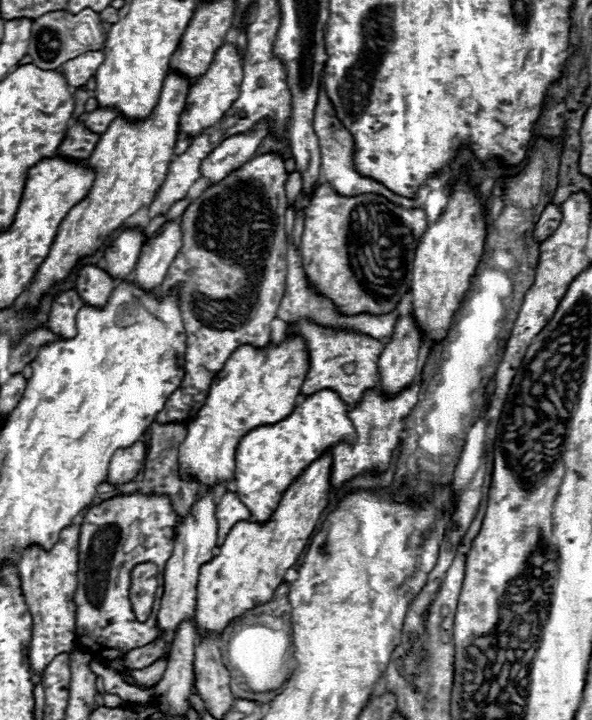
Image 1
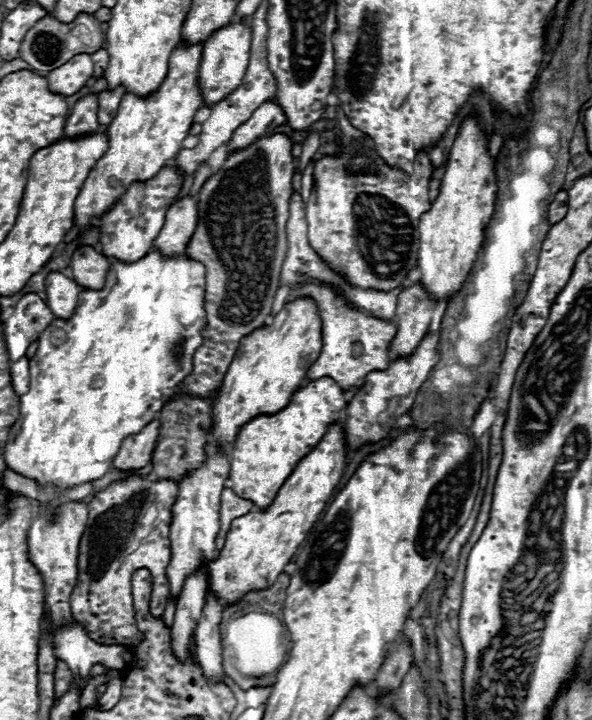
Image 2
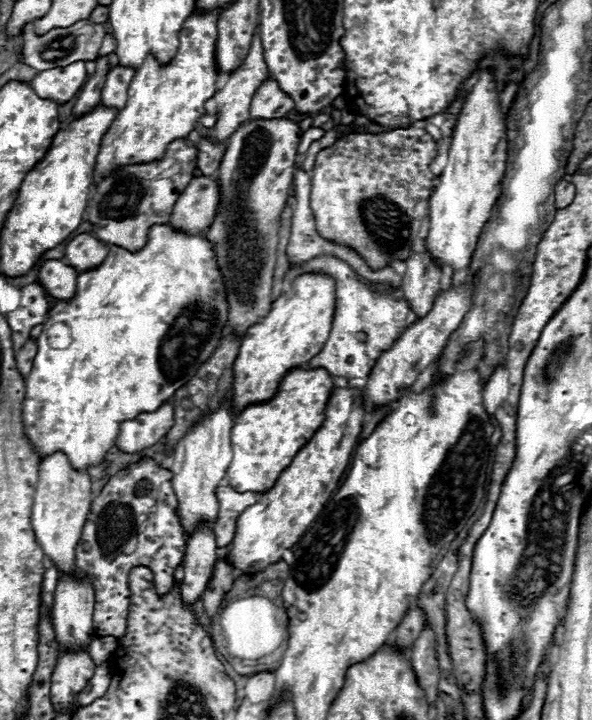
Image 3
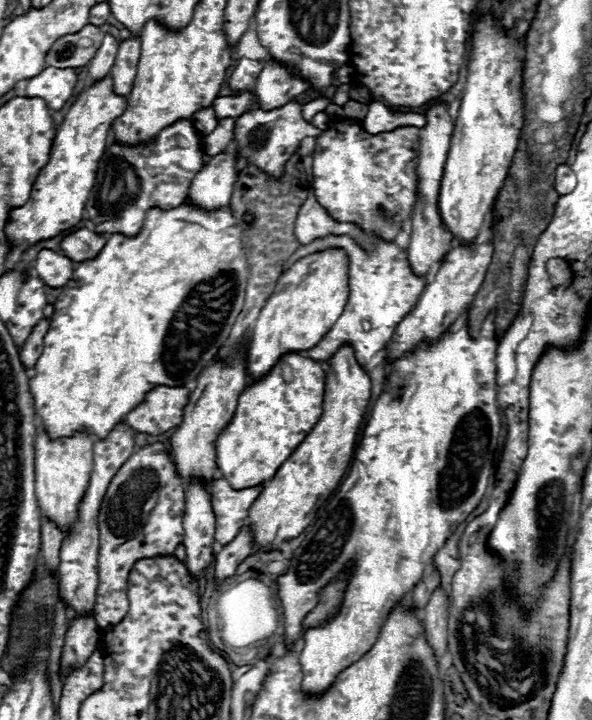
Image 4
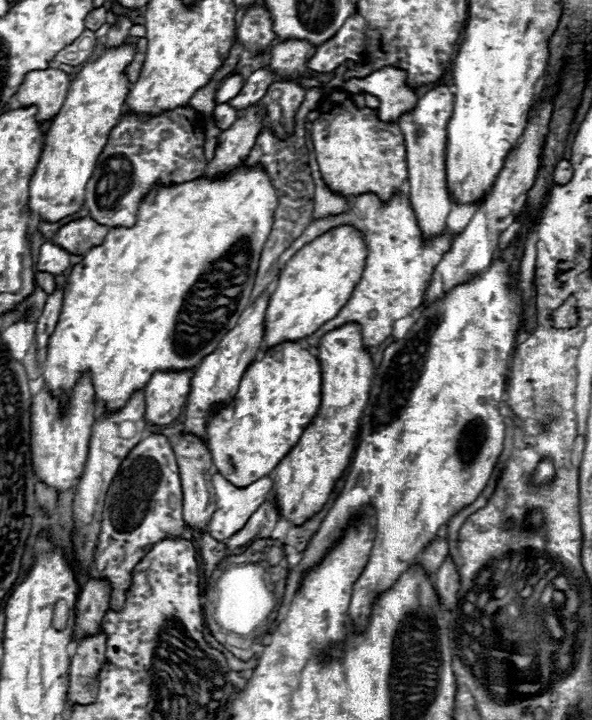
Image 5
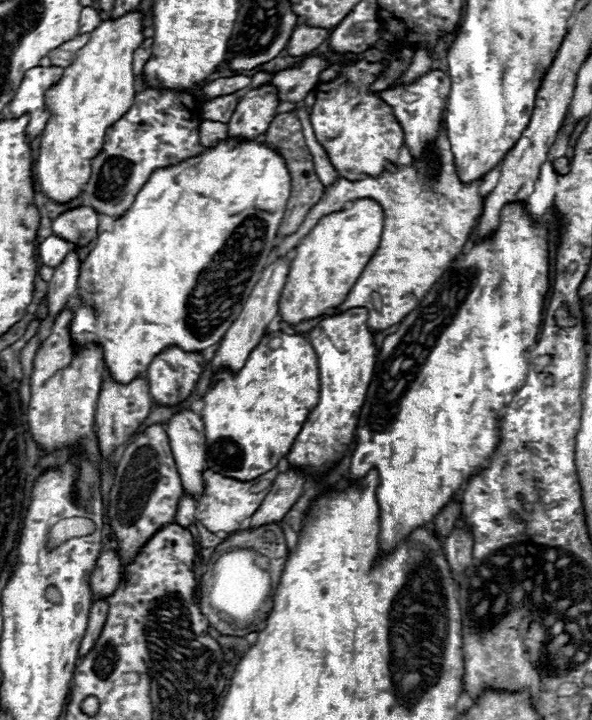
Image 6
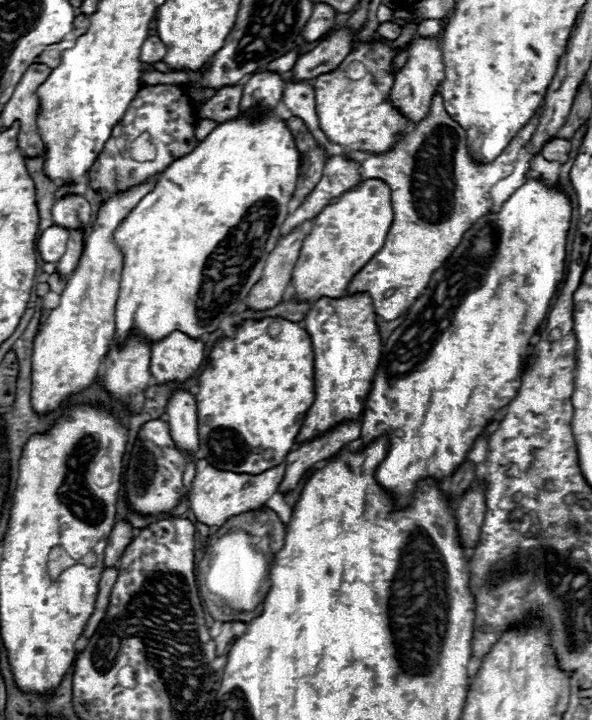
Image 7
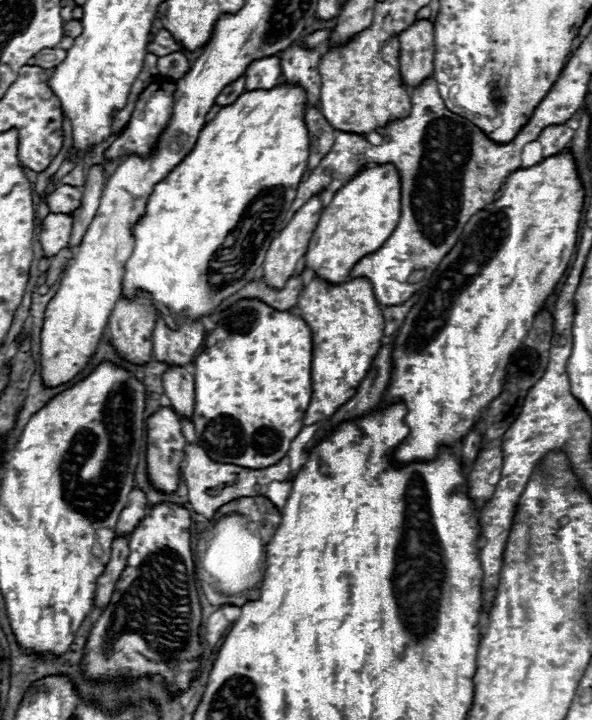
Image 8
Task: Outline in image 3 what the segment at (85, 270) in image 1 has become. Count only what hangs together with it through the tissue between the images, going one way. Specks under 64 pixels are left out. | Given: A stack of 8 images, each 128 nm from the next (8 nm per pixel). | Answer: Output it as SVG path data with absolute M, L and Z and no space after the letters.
M80 234L68 242L64 260L68 264L74 264L78 272L84 272L86 268L96 268L98 264L102 264L102 260L106 258L106 252L108 252L108 246L96 240L92 234Z

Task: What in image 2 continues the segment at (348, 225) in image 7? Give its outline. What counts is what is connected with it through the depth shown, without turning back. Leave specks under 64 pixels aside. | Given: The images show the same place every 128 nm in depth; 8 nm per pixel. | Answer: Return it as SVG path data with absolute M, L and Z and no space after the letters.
M310 296L288 302L278 314L272 316L270 324L256 328L240 340L238 352L224 376L222 390L214 400L212 408L212 432L210 440L226 446L236 440L238 428L262 412L278 412L290 400L290 392L306 382L310 364L320 356L322 350L322 318L316 302Z

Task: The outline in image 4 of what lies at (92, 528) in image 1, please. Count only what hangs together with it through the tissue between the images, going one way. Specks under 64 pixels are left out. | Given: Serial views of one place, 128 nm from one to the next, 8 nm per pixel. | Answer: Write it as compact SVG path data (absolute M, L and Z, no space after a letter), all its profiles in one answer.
M162 442L142 446L136 450L116 472L114 480L110 482L110 488L106 490L100 514L98 514L98 528L100 528L100 552L98 552L98 578L100 584L96 588L96 606L94 606L94 618L98 620L98 626L110 628L110 624L118 624L126 612L128 612L128 596L126 596L126 580L132 570L132 566L140 558L150 558L150 556L164 556L164 554L174 554L176 546L184 538L184 528L182 528L182 516L184 516L184 488L182 480L178 478L176 466Z

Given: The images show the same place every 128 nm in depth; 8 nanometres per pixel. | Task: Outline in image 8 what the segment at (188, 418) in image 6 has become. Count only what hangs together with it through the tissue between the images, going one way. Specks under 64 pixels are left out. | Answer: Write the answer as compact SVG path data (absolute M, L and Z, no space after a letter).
M168 366L162 374L164 392L178 414L192 418L194 414L194 376L188 366Z

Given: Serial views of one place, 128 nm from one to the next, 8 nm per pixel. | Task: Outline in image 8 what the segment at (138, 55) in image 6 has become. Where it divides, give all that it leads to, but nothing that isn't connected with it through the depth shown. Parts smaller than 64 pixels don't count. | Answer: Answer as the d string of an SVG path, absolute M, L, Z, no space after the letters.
M162 28L156 36L154 36L154 42L148 44L148 52L152 54L158 54L158 56L166 56L166 54L172 54L172 52L180 52L182 50L182 44L178 44L174 40L174 36Z

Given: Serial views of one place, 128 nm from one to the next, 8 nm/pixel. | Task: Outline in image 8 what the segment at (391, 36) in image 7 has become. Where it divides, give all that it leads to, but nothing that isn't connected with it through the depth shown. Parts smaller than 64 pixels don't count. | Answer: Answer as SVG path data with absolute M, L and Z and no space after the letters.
M416 20L399 36L400 68L408 88L434 72L434 28L430 20Z

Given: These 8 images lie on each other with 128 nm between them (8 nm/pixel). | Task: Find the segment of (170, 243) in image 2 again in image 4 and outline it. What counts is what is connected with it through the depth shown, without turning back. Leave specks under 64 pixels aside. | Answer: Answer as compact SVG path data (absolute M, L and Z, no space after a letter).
M224 150L216 154L194 176L188 200L194 200L194 204L202 204L202 208L222 208L222 204L230 204L238 174L236 150Z

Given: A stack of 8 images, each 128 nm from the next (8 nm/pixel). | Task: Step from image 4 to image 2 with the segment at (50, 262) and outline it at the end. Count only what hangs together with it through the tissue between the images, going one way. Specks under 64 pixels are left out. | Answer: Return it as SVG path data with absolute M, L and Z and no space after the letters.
M48 272L46 276L46 294L48 294L48 306L54 316L70 316L74 312L74 304L78 302L80 286L76 280L64 276L62 272Z

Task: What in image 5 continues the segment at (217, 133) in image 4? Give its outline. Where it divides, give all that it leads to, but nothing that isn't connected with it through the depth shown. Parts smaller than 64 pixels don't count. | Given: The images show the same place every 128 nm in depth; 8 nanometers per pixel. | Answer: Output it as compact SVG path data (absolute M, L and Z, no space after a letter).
M224 102L224 104L216 104L214 116L216 116L216 126L218 126L220 130L226 130L226 128L230 128L230 124L236 120L238 110L234 110L228 102Z

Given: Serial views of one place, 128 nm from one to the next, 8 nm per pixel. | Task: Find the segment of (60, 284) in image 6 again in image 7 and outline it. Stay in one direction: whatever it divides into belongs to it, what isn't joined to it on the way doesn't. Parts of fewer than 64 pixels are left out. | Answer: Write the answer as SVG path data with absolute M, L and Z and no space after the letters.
M72 230L70 232L70 240L66 244L66 252L60 258L60 262L56 264L56 268L58 268L58 272L62 276L68 276L76 268L76 264L80 260L80 254L82 254L82 248L84 248L84 240L86 240L86 232L84 230Z

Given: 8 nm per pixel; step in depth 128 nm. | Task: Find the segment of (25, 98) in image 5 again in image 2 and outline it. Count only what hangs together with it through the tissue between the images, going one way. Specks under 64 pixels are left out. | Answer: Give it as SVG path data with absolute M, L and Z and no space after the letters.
M78 54L62 68L56 68L46 74L48 80L48 90L54 94L62 96L72 96L76 94L82 86L86 86L86 80L92 76L92 58L90 54Z

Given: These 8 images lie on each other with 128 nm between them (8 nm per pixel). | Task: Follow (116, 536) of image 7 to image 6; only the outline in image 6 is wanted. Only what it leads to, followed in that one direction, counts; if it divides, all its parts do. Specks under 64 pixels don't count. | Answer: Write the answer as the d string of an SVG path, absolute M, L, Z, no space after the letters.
M106 548L90 576L90 586L94 588L94 598L110 596L120 580L120 556L114 548Z

